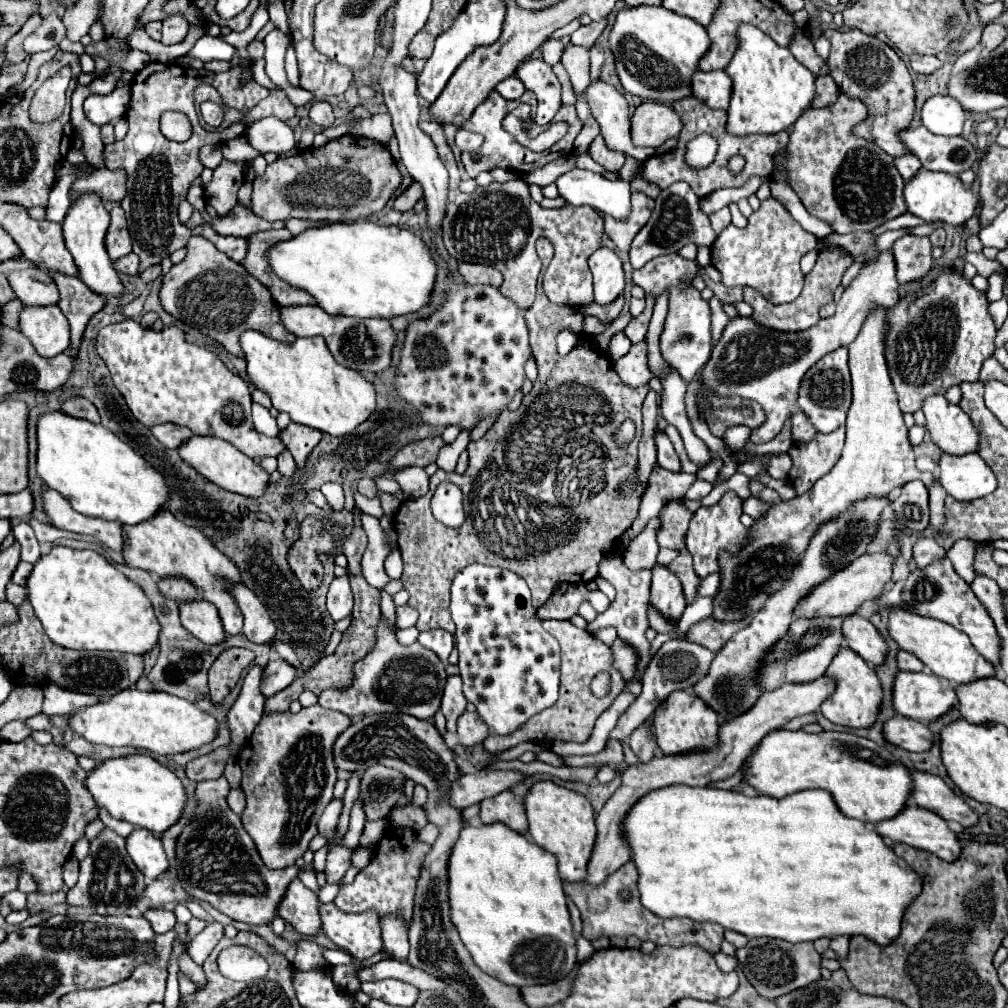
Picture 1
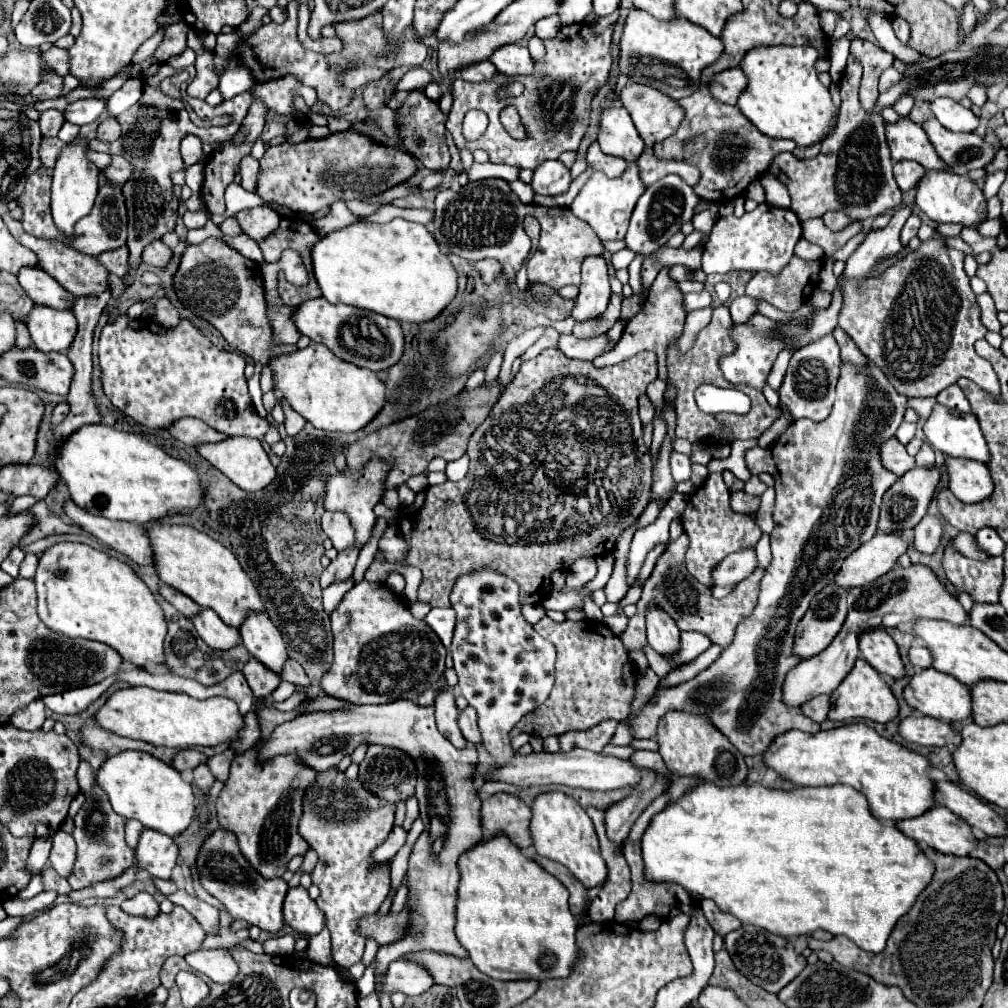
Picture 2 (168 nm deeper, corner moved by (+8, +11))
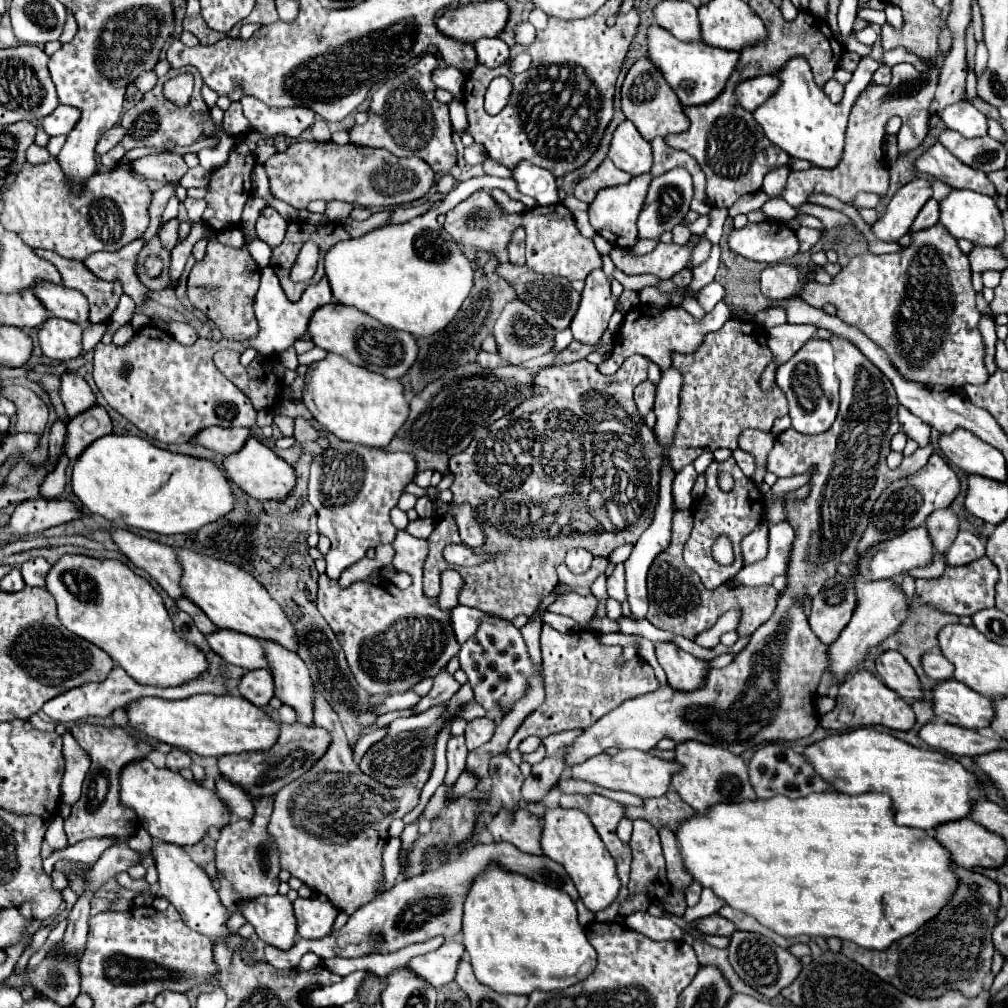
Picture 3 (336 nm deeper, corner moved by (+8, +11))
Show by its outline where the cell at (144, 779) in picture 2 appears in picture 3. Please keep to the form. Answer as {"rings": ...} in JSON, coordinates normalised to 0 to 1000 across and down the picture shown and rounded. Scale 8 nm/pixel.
{"rings":[[[149,753],[131,755],[119,765],[119,795],[137,809],[139,818],[153,830],[153,834],[181,840],[200,834],[210,820],[220,822],[228,816],[228,809],[212,785],[183,773],[177,765],[165,761],[157,763]]]}

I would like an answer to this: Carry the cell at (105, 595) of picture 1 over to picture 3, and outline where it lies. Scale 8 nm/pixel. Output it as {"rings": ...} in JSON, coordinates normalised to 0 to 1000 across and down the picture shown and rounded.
{"rings":[[[65,549],[50,563],[46,584],[56,596],[60,618],[73,630],[103,644],[141,680],[181,680],[204,666],[200,646],[175,632],[161,592],[125,559]]]}

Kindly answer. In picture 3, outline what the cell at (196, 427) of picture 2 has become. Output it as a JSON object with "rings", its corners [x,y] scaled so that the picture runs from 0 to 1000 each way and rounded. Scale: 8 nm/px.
{"rings":[[[206,424],[194,430],[192,438],[200,443],[206,443],[214,449],[226,451],[232,449],[234,445],[238,445],[238,441],[242,441],[242,438],[248,434],[246,426],[222,426],[222,424]]]}

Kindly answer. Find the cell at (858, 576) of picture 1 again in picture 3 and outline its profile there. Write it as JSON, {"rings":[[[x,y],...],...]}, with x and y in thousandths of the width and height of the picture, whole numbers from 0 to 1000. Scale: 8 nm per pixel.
{"rings":[[[917,521],[903,525],[887,535],[875,539],[875,545],[857,551],[851,557],[851,570],[859,576],[883,574],[895,566],[921,561],[927,551],[925,537]]]}

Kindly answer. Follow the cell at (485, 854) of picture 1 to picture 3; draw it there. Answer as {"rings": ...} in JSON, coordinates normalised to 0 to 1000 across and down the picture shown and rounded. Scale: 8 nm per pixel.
{"rings":[[[492,854],[466,880],[460,896],[458,930],[472,971],[494,985],[526,987],[532,981],[562,981],[591,959],[591,943],[571,912],[571,898],[563,886],[496,862]]]}

